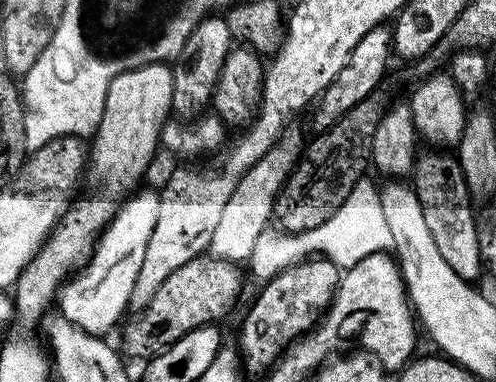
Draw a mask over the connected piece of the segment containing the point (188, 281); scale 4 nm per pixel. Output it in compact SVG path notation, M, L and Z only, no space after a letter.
M210 254L193 257L161 282L156 293L142 305L143 309L136 316L128 315L118 325L118 351L124 357L136 356L143 362L185 334L219 322L215 320L223 315L226 317L238 305L243 274L244 269L232 260Z

